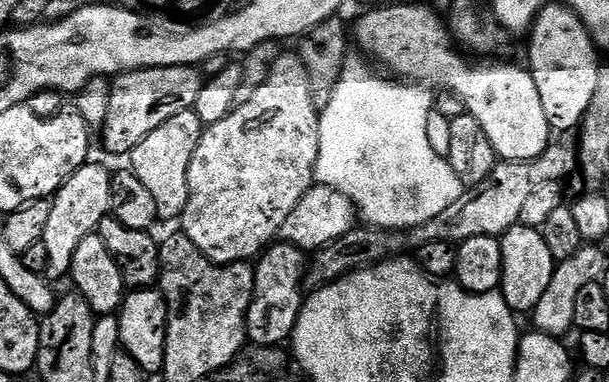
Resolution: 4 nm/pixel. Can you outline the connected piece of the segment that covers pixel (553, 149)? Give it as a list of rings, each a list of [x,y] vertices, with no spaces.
[[[551,142],[543,155],[535,159],[529,159],[528,161],[512,161],[511,163],[499,161],[487,179],[467,186],[458,201],[453,202],[448,209],[444,210],[444,213],[437,214],[436,217],[430,221],[425,221],[422,225],[416,225],[414,228],[406,230],[386,230],[369,225],[355,225],[348,233],[344,233],[344,237],[332,241],[326,247],[319,248],[309,260],[307,275],[302,279],[302,290],[306,293],[312,293],[319,287],[327,287],[329,283],[345,279],[353,271],[362,271],[366,267],[375,267],[377,263],[385,263],[391,257],[402,257],[407,253],[417,252],[419,247],[428,245],[432,241],[444,241],[445,243],[457,245],[468,237],[484,237],[485,235],[501,237],[509,233],[513,227],[519,226],[518,218],[520,217],[523,206],[528,202],[528,197],[538,186],[545,185],[548,181],[562,183],[566,181],[566,178],[573,171],[577,172],[578,170],[578,148],[573,142]]]

